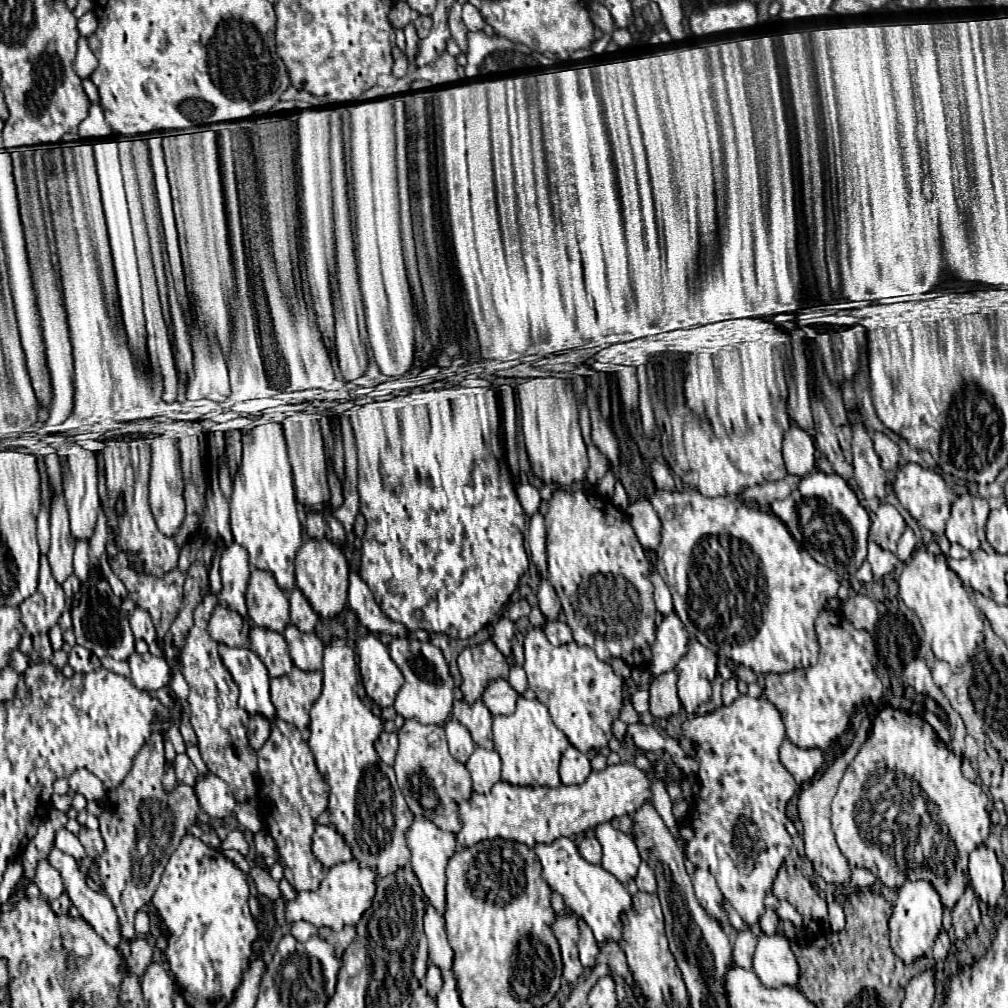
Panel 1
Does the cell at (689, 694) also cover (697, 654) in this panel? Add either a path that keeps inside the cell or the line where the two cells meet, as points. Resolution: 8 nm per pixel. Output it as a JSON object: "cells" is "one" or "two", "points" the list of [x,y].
{"cells":"one","points":[[694,673]]}

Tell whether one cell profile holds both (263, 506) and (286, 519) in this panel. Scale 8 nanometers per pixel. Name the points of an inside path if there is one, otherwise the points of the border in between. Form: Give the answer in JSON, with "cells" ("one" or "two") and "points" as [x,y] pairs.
{"cells":"one","points":[[268,521]]}

